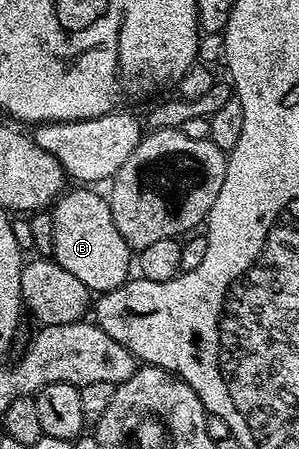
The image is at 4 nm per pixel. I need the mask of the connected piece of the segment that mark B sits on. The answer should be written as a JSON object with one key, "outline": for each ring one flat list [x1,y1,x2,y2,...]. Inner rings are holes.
{"outline":[[92,188,69,189,56,199,50,213,53,220,53,252,54,261,66,272,71,272,77,280,86,284,89,292,103,292,118,288,127,282,134,270,134,251,126,244,122,232,118,232,118,224,114,224,112,204,107,197,95,194]]}

